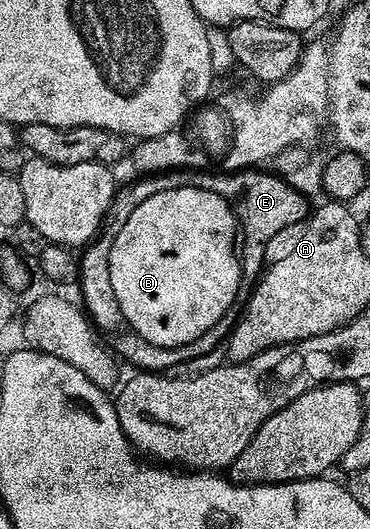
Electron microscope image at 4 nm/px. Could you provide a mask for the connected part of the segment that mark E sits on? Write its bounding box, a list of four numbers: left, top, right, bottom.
[77,170,312,373]

